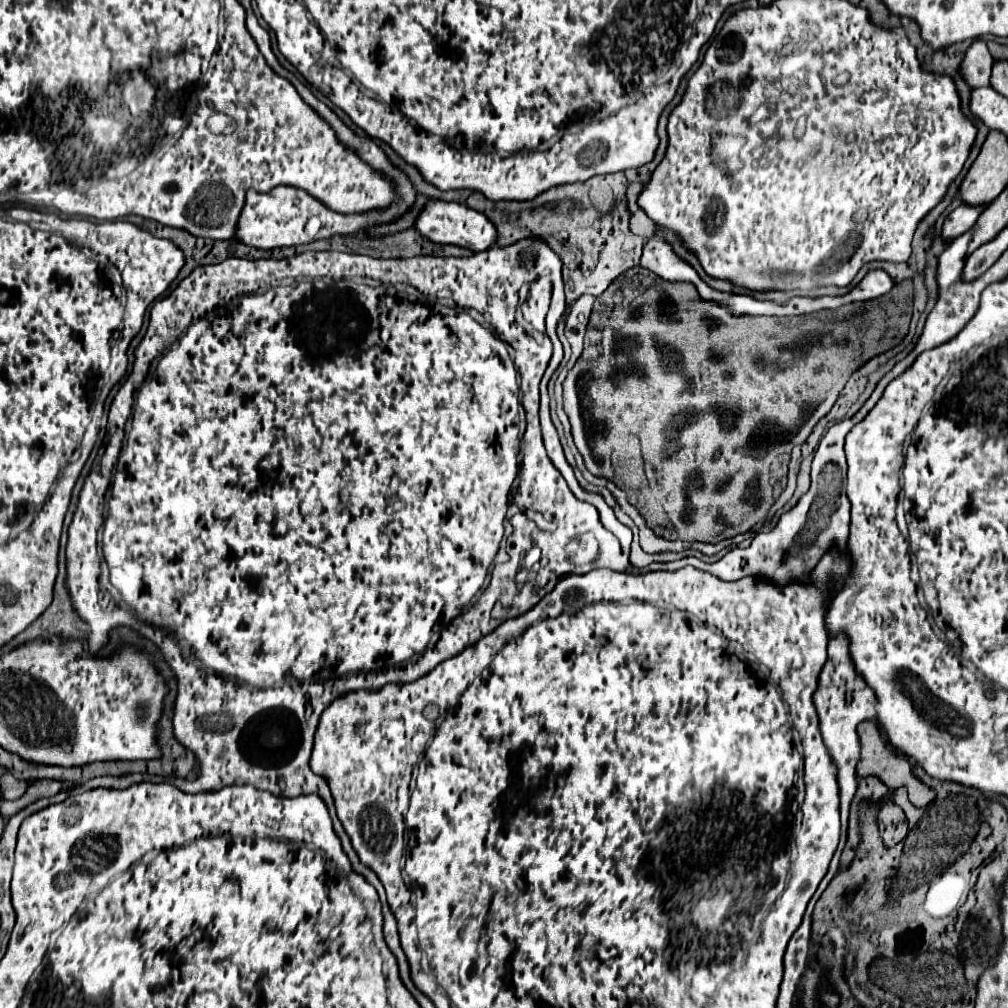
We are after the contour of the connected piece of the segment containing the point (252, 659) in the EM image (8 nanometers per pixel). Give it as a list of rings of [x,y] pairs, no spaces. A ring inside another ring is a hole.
[[[529,238],[529,240],[521,240],[521,242],[517,242],[517,244],[513,244],[513,246],[507,246],[507,248],[499,248],[499,246],[493,246],[493,248],[489,248],[489,250],[485,250],[485,252],[479,252],[479,254],[473,254],[473,256],[469,256],[469,258],[437,258],[437,256],[415,256],[415,258],[407,258],[407,260],[401,260],[401,262],[395,262],[395,260],[377,260],[377,258],[371,258],[371,256],[359,256],[359,254],[343,254],[343,252],[303,252],[303,254],[299,254],[299,256],[293,256],[293,258],[285,258],[285,260],[245,260],[245,258],[227,258],[227,260],[223,260],[223,262],[219,262],[219,264],[209,264],[209,266],[201,266],[201,268],[195,268],[195,270],[193,270],[193,272],[191,272],[191,274],[189,274],[189,276],[187,276],[187,278],[185,278],[185,280],[181,280],[181,282],[179,282],[179,286],[177,286],[177,288],[175,288],[175,290],[173,290],[173,292],[171,292],[171,294],[169,294],[169,296],[167,296],[167,298],[163,298],[163,300],[159,300],[159,302],[157,302],[157,304],[154,304],[154,306],[153,306],[153,310],[151,310],[151,324],[149,324],[149,330],[147,330],[147,336],[145,336],[145,340],[143,340],[143,342],[140,342],[140,343],[139,343],[139,345],[138,345],[138,346],[137,346],[137,347],[136,347],[136,349],[135,349],[135,351],[134,351],[134,354],[135,354],[135,361],[134,361],[134,365],[133,365],[133,369],[132,369],[132,372],[131,372],[131,373],[130,373],[130,375],[131,375],[131,376],[129,376],[129,377],[128,377],[128,378],[127,378],[127,380],[126,380],[126,381],[125,381],[125,382],[124,382],[124,383],[123,383],[123,384],[122,384],[122,386],[121,386],[121,388],[120,388],[120,389],[119,389],[119,391],[118,391],[118,393],[117,393],[117,394],[116,394],[116,396],[115,396],[115,398],[114,398],[114,400],[113,400],[113,402],[112,402],[112,404],[111,404],[111,406],[110,406],[110,410],[109,410],[109,413],[108,413],[108,419],[109,419],[109,420],[110,420],[110,421],[114,421],[114,422],[115,422],[115,424],[116,424],[116,431],[117,431],[117,432],[122,432],[122,431],[123,431],[123,438],[124,438],[124,436],[125,436],[125,431],[124,431],[124,429],[125,429],[125,423],[126,423],[126,421],[127,421],[127,419],[128,419],[128,418],[129,418],[129,417],[130,417],[130,415],[131,415],[131,413],[132,413],[132,410],[133,410],[133,420],[131,420],[131,432],[129,432],[129,436],[127,436],[127,444],[125,444],[125,446],[123,446],[123,450],[121,450],[121,456],[119,456],[119,462],[117,462],[117,454],[119,454],[119,448],[121,448],[121,444],[113,444],[113,442],[111,442],[111,444],[107,444],[107,450],[105,450],[105,454],[103,454],[103,456],[97,456],[97,460],[95,460],[95,464],[93,464],[93,468],[91,468],[91,474],[89,474],[89,476],[87,476],[87,480],[85,480],[85,486],[83,486],[83,492],[81,492],[81,498],[79,498],[79,504],[77,504],[77,512],[75,512],[75,516],[73,516],[73,522],[71,522],[71,528],[69,528],[69,542],[67,542],[67,590],[69,590],[69,596],[71,596],[71,600],[73,600],[73,608],[75,608],[75,610],[77,610],[77,614],[79,614],[79,616],[81,616],[81,618],[83,618],[83,620],[85,620],[85,622],[89,622],[89,624],[91,624],[91,634],[89,634],[89,648],[91,648],[91,652],[95,652],[95,650],[99,650],[99,648],[101,648],[101,646],[103,646],[103,644],[105,644],[105,642],[107,642],[107,632],[109,632],[109,630],[111,630],[111,628],[113,628],[113,626],[127,626],[127,625],[128,625],[128,626],[129,626],[129,627],[131,627],[131,628],[132,628],[132,629],[134,629],[134,630],[136,630],[136,631],[137,631],[137,632],[138,632],[138,633],[139,633],[139,634],[140,634],[140,635],[141,635],[141,636],[142,636],[142,637],[144,637],[144,638],[147,638],[147,640],[149,640],[149,641],[150,641],[150,642],[151,642],[151,643],[152,643],[152,644],[153,644],[153,645],[154,645],[154,647],[155,647],[155,648],[157,648],[157,650],[158,650],[158,651],[161,651],[161,652],[162,652],[162,654],[163,654],[163,657],[162,657],[162,658],[163,658],[163,660],[164,660],[164,662],[165,662],[165,663],[167,663],[167,664],[168,664],[168,665],[169,665],[169,666],[170,666],[170,668],[173,668],[173,672],[175,672],[175,676],[177,676],[177,680],[179,680],[179,694],[177,694],[177,702],[175,702],[175,718],[173,718],[173,728],[175,728],[175,738],[177,738],[177,740],[179,740],[179,742],[181,742],[181,744],[183,744],[183,746],[185,746],[185,748],[189,748],[189,750],[193,750],[193,752],[195,752],[195,756],[197,756],[197,760],[199,760],[199,770],[201,770],[201,776],[197,776],[197,778],[195,778],[195,780],[193,780],[193,782],[177,782],[177,786],[179,786],[179,790],[183,790],[183,792],[187,792],[187,794],[199,794],[199,792],[217,792],[217,790],[219,790],[219,788],[225,788],[225,786],[245,786],[245,784],[249,784],[249,786],[255,786],[255,788],[259,788],[259,790],[269,790],[269,792],[273,792],[273,794],[277,794],[277,796],[285,796],[285,798],[295,798],[295,796],[301,796],[301,794],[317,794],[317,796],[321,796],[321,798],[323,798],[323,802],[333,802],[333,798],[331,798],[331,792],[329,792],[329,786],[327,786],[327,782],[325,782],[325,780],[323,780],[323,778],[319,778],[319,776],[317,776],[317,774],[313,774],[313,772],[311,772],[311,768],[309,768],[309,756],[311,756],[311,748],[313,748],[313,734],[315,734],[315,728],[317,728],[317,720],[319,720],[319,716],[321,716],[321,712],[323,712],[323,710],[325,710],[325,708],[327,708],[327,706],[329,706],[329,704],[331,704],[331,700],[335,700],[335,698],[337,698],[337,696],[341,696],[341,694],[343,694],[343,692],[353,692],[353,690],[379,690],[379,688],[383,688],[383,686],[385,686],[385,684],[387,684],[387,682],[413,682],[413,680],[417,680],[417,678],[419,678],[419,676],[423,676],[423,674],[427,674],[427,672],[429,672],[429,670],[433,670],[433,668],[435,668],[435,666],[437,666],[437,664],[439,664],[439,662],[443,662],[443,660],[445,660],[445,658],[451,658],[451,656],[455,656],[455,654],[459,654],[459,652],[461,652],[461,650],[459,650],[459,648],[451,648],[451,644],[447,644],[447,640],[437,640],[437,642],[435,642],[435,644],[429,644],[429,640],[431,640],[431,638],[433,638],[433,634],[435,634],[435,632],[441,632],[441,630],[443,630],[443,628],[445,628],[445,620],[447,620],[447,616],[443,616],[443,612],[447,612],[447,600],[451,600],[451,604],[459,604],[459,612],[461,612],[461,610],[463,610],[463,608],[465,608],[465,606],[469,606],[469,602],[471,602],[471,600],[473,600],[473,596],[475,596],[475,594],[477,594],[477,592],[479,592],[479,588],[481,588],[481,584],[483,584],[483,580],[485,580],[485,574],[487,574],[487,568],[489,568],[489,566],[491,566],[491,564],[493,564],[493,558],[495,558],[495,554],[497,554],[497,550],[499,550],[499,542],[501,542],[501,538],[503,538],[503,520],[505,520],[505,514],[507,514],[507,508],[509,508],[509,496],[511,496],[511,506],[513,506],[513,508],[511,508],[511,512],[515,512],[515,514],[517,514],[517,516],[515,516],[515,518],[513,518],[513,520],[511,520],[511,522],[513,522],[513,524],[515,524],[515,528],[517,528],[517,530],[521,530],[521,528],[519,528],[519,526],[523,526],[523,524],[527,524],[527,536],[529,536],[529,538],[531,538],[531,540],[533,540],[533,542],[535,542],[535,544],[537,544],[537,546],[539,546],[539,548],[541,548],[541,550],[543,550],[543,554],[541,554],[541,562],[543,562],[543,566],[541,566],[541,562],[539,562],[539,568],[543,568],[543,570],[539,570],[539,572],[537,572],[537,578],[535,578],[535,602],[539,602],[539,598],[543,598],[543,594],[545,594],[545,592],[551,592],[551,590],[553,590],[553,588],[555,588],[555,584],[557,584],[557,582],[559,582],[559,580],[561,580],[561,578],[565,578],[565,576],[569,576],[569,574],[585,574],[585,572],[589,572],[589,570],[593,570],[593,568],[611,568],[611,570],[619,570],[619,556],[623,556],[623,554],[621,554],[621,548],[619,548],[619,542],[617,542],[617,538],[613,538],[613,536],[611,536],[611,534],[609,534],[609,532],[605,532],[605,528],[603,528],[603,524],[601,524],[601,522],[599,522],[599,514],[597,514],[597,508],[595,508],[595,506],[591,506],[591,504],[585,504],[585,502],[579,502],[579,500],[577,500],[577,498],[575,498],[575,496],[573,496],[573,492],[571,492],[571,490],[569,490],[569,488],[567,488],[567,484],[565,484],[565,480],[563,480],[563,478],[561,478],[561,474],[559,474],[559,472],[557,472],[557,470],[555,470],[555,466],[553,466],[553,464],[551,464],[551,460],[547,460],[547,452],[545,452],[545,448],[543,448],[543,438],[541,438],[541,430],[539,430],[539,382],[541,382],[541,376],[543,376],[543,372],[545,372],[545,368],[547,368],[547,364],[549,364],[549,360],[550,360],[550,358],[551,358],[551,340],[550,340],[550,339],[549,339],[549,336],[547,336],[547,332],[545,332],[545,314],[547,314],[547,312],[548,312],[548,309],[549,309],[549,298],[551,298],[551,278],[549,278],[549,268],[551,268],[551,266],[561,266],[561,260],[559,260],[559,258],[557,258],[557,254],[555,254],[555,252],[553,252],[553,250],[551,250],[551,248],[549,248],[549,246],[547,246],[547,244],[545,244],[545,242],[543,242],[543,240],[539,240],[539,238]],[[427,296],[431,296],[431,300],[439,300],[439,298],[449,298],[449,300],[453,300],[453,302],[455,302],[455,304],[457,304],[457,306],[461,306],[461,308],[475,308],[475,310],[477,310],[477,312],[481,312],[481,314],[483,314],[483,320],[485,320],[485,322],[487,322],[487,324],[491,324],[491,326],[493,326],[493,328],[495,328],[495,332],[497,332],[497,336],[499,336],[499,338],[501,338],[501,340],[503,340],[503,342],[505,342],[505,344],[509,344],[509,346],[511,346],[511,348],[513,348],[513,350],[515,350],[515,368],[517,368],[517,370],[519,370],[519,374],[521,374],[521,388],[523,388],[523,390],[521,390],[521,392],[523,392],[523,398],[521,398],[521,404],[523,404],[523,408],[525,408],[525,416],[527,416],[527,428],[525,428],[525,434],[523,434],[523,438],[521,438],[521,452],[523,452],[523,462],[521,462],[521,470],[519,470],[519,484],[517,484],[517,488],[515,488],[515,490],[513,490],[513,482],[515,482],[515,478],[517,478],[517,454],[519,454],[519,414],[517,414],[517,406],[519,406],[519,398],[517,398],[517,392],[519,392],[519,386],[517,386],[517,382],[515,382],[515,378],[517,378],[517,372],[515,372],[515,368],[513,368],[513,364],[511,364],[511,358],[509,358],[509,352],[507,352],[507,348],[505,348],[505,344],[503,344],[503,342],[501,342],[501,340],[497,340],[497,336],[495,336],[495,334],[491,334],[491,332],[489,332],[489,330],[485,330],[485,328],[483,328],[483,326],[481,326],[481,324],[479,324],[479,322],[475,322],[475,320],[473,320],[473,318],[471,318],[471,316],[469,316],[469,314],[467,314],[467,312],[463,312],[463,310],[457,310],[457,308],[445,308],[445,306],[443,306],[443,304],[439,304],[439,302],[431,302],[431,300],[429,300],[429,298],[427,298]],[[173,328],[185,328],[185,332],[181,332],[181,334],[175,334],[175,332],[173,332]],[[161,350],[165,350],[165,352],[163,352],[163,356],[161,356],[161,360],[159,360],[159,364],[157,364],[157,370],[155,370],[155,374],[153,374],[153,378],[151,378],[151,382],[147,382],[147,384],[143,384],[143,383],[144,383],[144,382],[145,382],[145,381],[146,381],[146,379],[145,379],[145,378],[146,378],[146,377],[147,377],[147,376],[148,376],[148,373],[149,373],[149,368],[150,368],[150,366],[151,366],[151,364],[152,364],[152,362],[153,362],[153,360],[155,360],[155,358],[157,358],[157,356],[159,356],[159,354],[161,354]],[[115,462],[117,462],[117,474],[115,474],[115,480],[113,480],[113,490],[111,490],[111,492],[113,492],[113,496],[111,496],[111,500],[109,500],[109,516],[107,516],[107,520],[105,520],[105,526],[103,526],[103,514],[105,514],[105,506],[103,506],[103,500],[105,500],[105,494],[107,494],[107,490],[109,490],[109,480],[111,480],[111,470],[113,470],[113,466],[115,466]],[[101,526],[103,526],[103,554],[105,554],[105,562],[107,562],[107,566],[109,566],[109,570],[111,570],[111,584],[113,584],[113,586],[115,586],[115,588],[117,588],[117,590],[119,590],[119,594],[121,594],[121,596],[123,596],[123,600],[125,600],[125,602],[127,602],[127,604],[129,604],[129,606],[131,606],[131,608],[133,608],[133,610],[135,610],[135,611],[132,611],[132,610],[130,610],[130,609],[128,609],[128,608],[126,608],[126,607],[120,607],[120,608],[117,608],[117,606],[115,606],[115,602],[113,602],[113,598],[109,598],[109,596],[107,596],[107,594],[103,594],[103,592],[101,592],[101,590],[99,590],[99,574],[101,574],[101,570],[99,570],[99,554],[97,554],[97,532],[99,532],[99,528],[101,528]],[[585,532],[589,532],[589,534],[593,534],[593,536],[595,536],[595,540],[597,540],[597,544],[599,544],[599,554],[597,554],[597,556],[595,556],[595,560],[593,560],[593,562],[589,562],[589,564],[583,564],[583,566],[577,566],[577,564],[573,564],[573,562],[569,562],[569,558],[567,558],[567,560],[563,560],[563,552],[565,552],[565,546],[567,546],[567,542],[571,542],[571,540],[573,540],[573,538],[577,538],[577,536],[581,536],[581,534],[585,534]],[[191,652],[195,652],[195,658],[197,658],[197,664],[199,664],[199,666],[197,666],[197,668],[195,668],[195,662],[191,662],[191,660],[189,660],[189,654],[191,654]],[[279,780],[283,780],[283,782],[285,782],[285,788],[283,788],[283,790],[281,790],[281,786],[279,786]]]

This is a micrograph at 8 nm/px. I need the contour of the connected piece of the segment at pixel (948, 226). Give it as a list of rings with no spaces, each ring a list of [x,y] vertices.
[[[961,204],[959,208],[955,208],[955,210],[947,216],[947,220],[945,220],[945,224],[943,224],[943,236],[949,238],[949,240],[953,240],[953,238],[957,238],[959,234],[967,232],[967,230],[977,222],[977,218],[981,216],[981,212],[983,212],[987,206],[989,206],[989,204],[977,204],[977,206]]]

